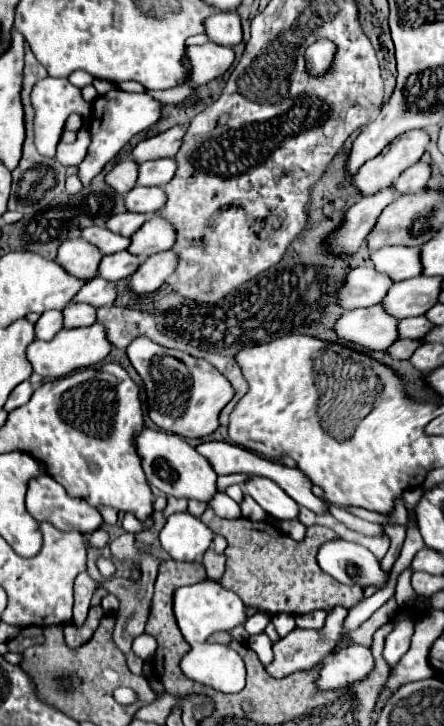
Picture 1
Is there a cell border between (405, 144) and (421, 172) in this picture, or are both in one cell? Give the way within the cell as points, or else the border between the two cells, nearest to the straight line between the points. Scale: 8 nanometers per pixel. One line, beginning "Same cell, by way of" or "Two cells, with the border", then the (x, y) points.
Two cells, with the border (392, 186), (392, 183), (408, 167), (421, 162)

